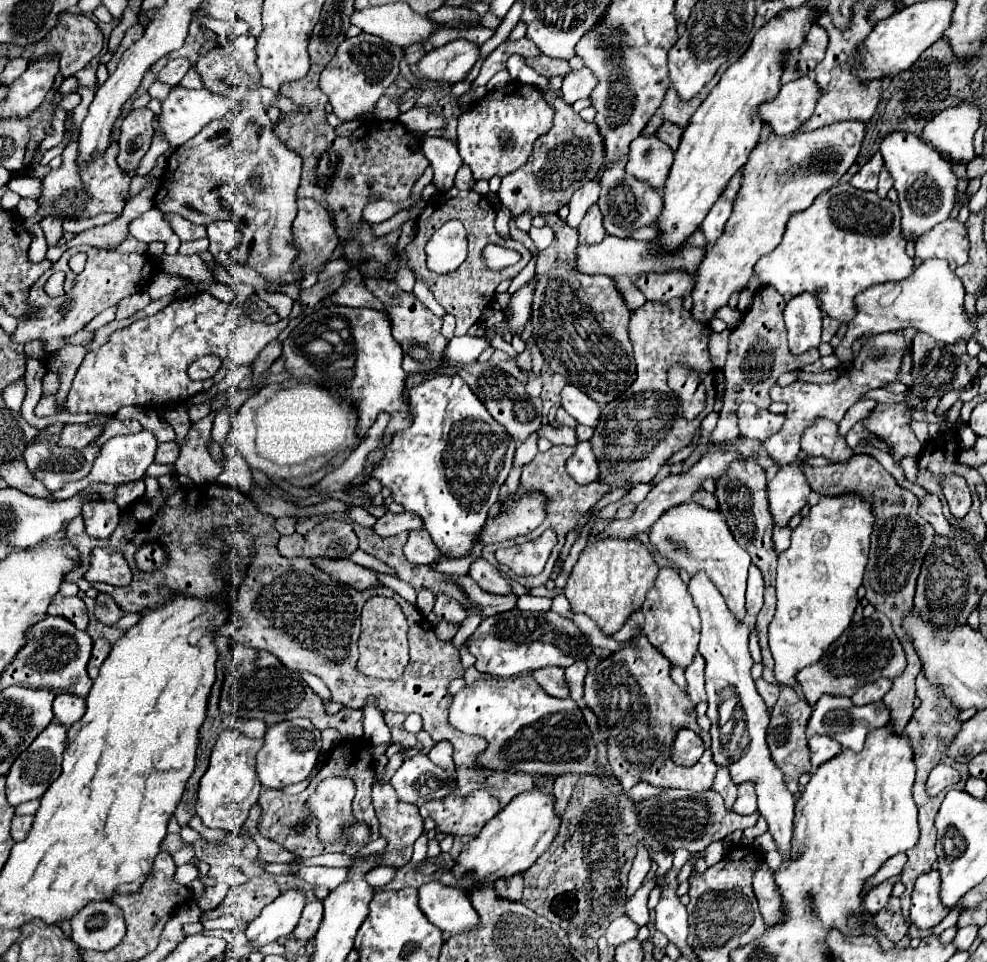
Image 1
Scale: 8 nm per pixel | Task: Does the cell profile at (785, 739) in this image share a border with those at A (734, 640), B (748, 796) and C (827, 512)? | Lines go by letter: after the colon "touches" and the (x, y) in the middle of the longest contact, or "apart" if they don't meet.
A: touches (770, 754)
B: apart
C: touches (785, 685)

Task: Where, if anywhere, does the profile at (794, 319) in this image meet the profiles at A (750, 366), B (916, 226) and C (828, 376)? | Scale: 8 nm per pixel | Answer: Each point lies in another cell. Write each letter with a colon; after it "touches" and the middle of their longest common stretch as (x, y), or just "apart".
A: touches (786, 335)
B: apart
C: apart

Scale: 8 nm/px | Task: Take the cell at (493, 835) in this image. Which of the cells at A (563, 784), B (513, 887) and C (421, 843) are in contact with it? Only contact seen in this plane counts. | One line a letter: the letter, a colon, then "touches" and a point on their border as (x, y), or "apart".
A: touches (555, 803)
B: touches (508, 876)
C: apart

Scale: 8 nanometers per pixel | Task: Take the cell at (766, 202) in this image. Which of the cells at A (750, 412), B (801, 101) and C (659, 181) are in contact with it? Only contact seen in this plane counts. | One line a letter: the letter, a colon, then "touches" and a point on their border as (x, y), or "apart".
A: apart
B: touches (785, 134)
C: apart

